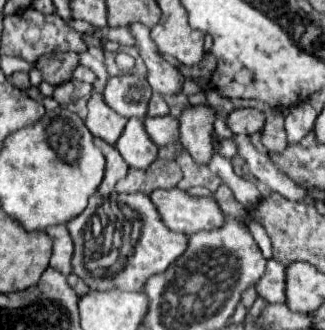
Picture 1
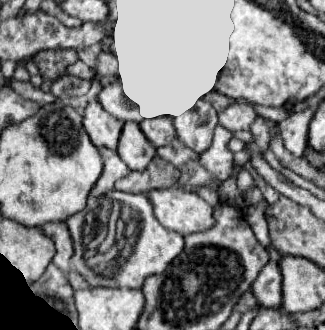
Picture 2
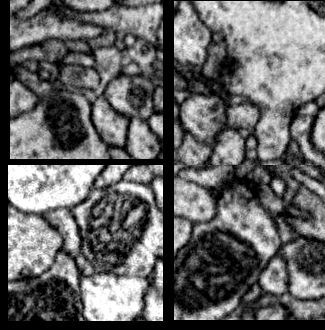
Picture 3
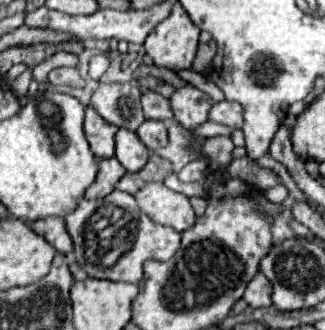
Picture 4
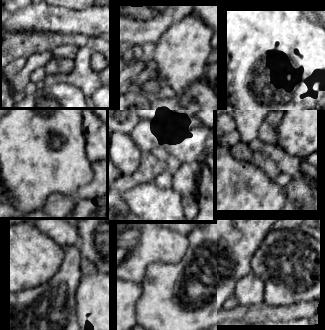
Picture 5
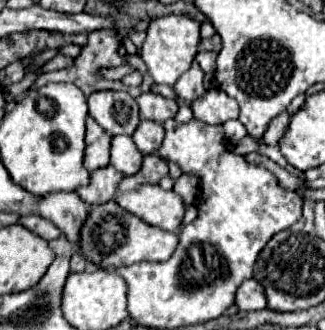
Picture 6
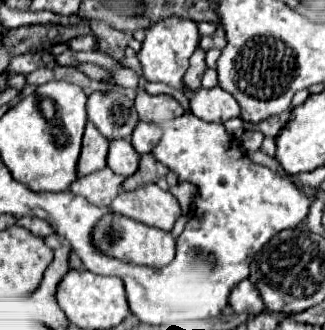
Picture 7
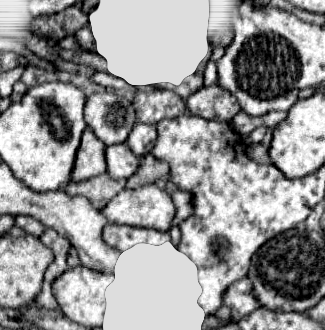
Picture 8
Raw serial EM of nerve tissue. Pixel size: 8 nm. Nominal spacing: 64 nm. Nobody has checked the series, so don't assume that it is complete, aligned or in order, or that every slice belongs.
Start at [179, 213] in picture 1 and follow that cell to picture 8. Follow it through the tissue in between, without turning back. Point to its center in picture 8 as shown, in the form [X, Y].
[149, 208]

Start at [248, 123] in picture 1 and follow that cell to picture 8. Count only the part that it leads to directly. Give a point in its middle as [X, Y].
[214, 103]

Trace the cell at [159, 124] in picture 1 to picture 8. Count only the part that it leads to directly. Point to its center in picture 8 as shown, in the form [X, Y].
[143, 139]

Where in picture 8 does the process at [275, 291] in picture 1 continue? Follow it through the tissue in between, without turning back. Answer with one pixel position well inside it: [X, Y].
[240, 298]

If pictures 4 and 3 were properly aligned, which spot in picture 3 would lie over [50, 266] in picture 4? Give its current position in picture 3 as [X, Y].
[58, 256]

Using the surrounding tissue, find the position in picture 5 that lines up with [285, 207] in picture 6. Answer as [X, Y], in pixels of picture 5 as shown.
[276, 196]

